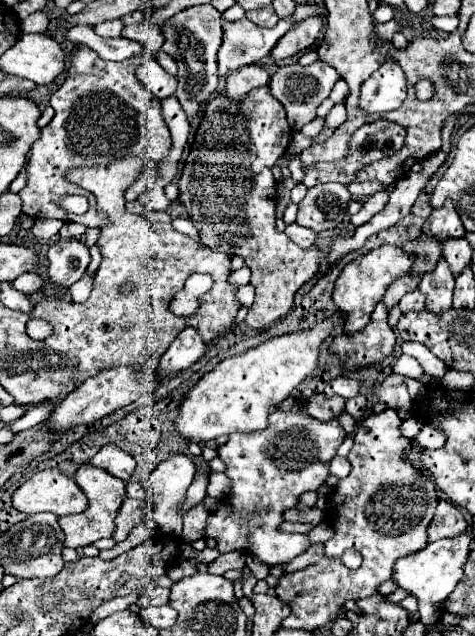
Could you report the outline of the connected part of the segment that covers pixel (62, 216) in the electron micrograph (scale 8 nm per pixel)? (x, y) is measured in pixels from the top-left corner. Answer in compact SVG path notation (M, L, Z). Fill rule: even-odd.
M77 44L77 52L71 58L71 68L67 70L67 78L63 86L51 96L51 106L55 110L55 118L51 120L49 126L41 130L39 140L31 148L31 162L29 162L29 174L27 174L27 186L19 192L23 200L23 214L31 218L59 218L63 222L79 222L85 224L87 228L105 228L109 224L107 216L101 216L97 212L97 200L91 192L71 184L65 180L65 172L77 166L99 166L99 164L109 164L117 158L125 156L141 156L145 160L145 168L137 176L137 180L131 184L131 188L125 190L125 200L137 200L141 192L151 186L157 180L157 162L169 154L171 148L171 138L169 138L169 128L165 126L165 120L161 116L161 102L141 86L139 78L135 76L135 68L141 64L141 58L133 60L123 60L123 62L109 62L97 56L89 46ZM69 194L79 194L89 198L89 210L81 216L69 214L63 210L59 204L55 204L61 196Z

